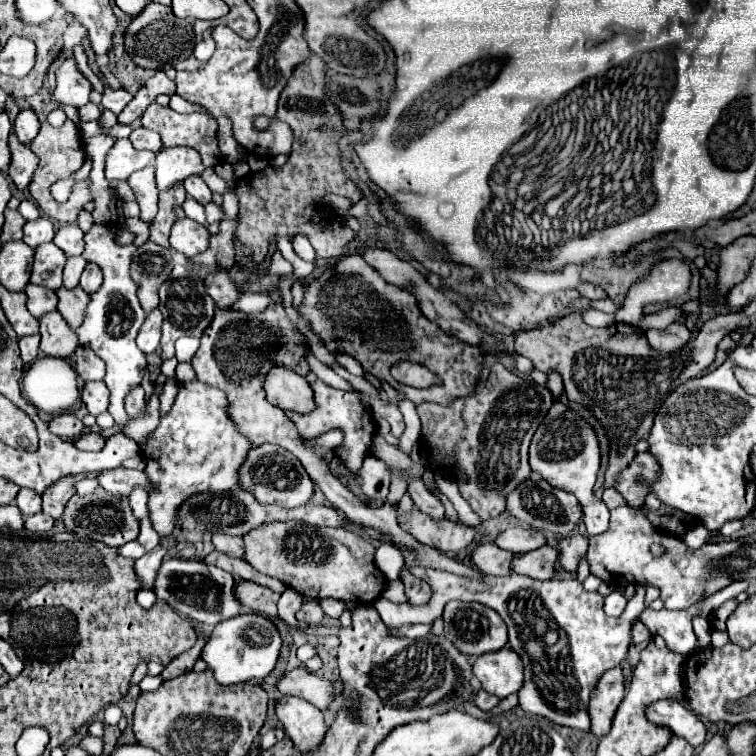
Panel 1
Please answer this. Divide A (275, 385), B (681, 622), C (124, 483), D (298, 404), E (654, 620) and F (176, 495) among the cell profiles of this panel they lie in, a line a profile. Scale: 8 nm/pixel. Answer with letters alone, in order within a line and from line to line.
A D
B E
C
F

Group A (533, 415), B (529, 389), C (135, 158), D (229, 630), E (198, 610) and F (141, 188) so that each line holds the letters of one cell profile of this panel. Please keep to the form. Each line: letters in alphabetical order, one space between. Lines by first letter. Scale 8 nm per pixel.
A B
C
D
E
F

